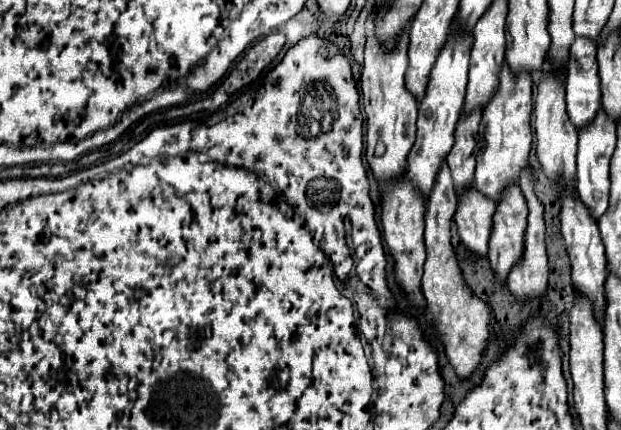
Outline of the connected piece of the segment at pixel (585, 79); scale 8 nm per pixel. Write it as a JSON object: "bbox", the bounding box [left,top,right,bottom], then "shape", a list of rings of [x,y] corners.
{"bbox":[567,37,601,129],"shape":[[[575,37],[567,61],[567,113],[581,129],[601,109],[601,85],[595,59],[597,43]]]}

